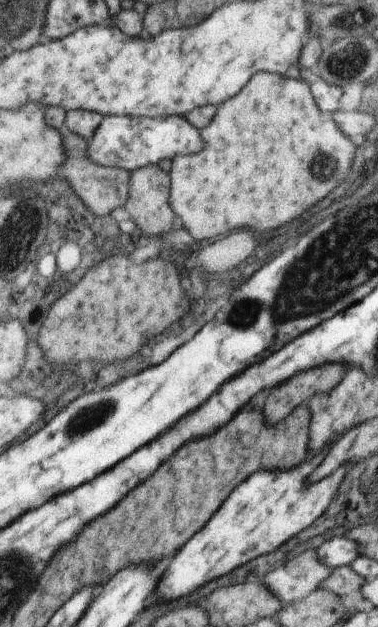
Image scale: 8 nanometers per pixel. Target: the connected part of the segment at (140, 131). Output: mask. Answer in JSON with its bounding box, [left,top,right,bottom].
[86,117,203,172]

